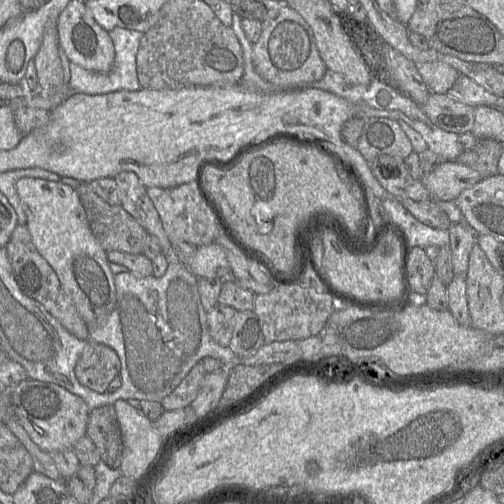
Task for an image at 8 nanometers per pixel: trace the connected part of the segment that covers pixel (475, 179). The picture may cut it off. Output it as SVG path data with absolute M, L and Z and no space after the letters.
M446 161L437 166L430 173L422 176L422 183L427 188L434 200L453 201L456 200L462 191L477 184L483 177L479 172L457 161Z

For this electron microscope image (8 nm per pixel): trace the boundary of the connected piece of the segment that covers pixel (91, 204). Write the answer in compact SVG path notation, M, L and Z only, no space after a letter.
M81 182L75 188L85 210L92 234L105 252L119 251L128 254L142 254L144 241L148 233L121 205L110 205L99 197L89 183Z

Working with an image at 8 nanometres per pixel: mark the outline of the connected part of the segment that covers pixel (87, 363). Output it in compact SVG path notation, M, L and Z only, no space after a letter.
M89 341L76 362L74 373L80 384L105 393L112 380L120 375L121 363L110 347Z

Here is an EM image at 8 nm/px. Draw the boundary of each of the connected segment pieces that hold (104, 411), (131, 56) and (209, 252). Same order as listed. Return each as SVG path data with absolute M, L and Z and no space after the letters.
M114 404L90 412L86 435L96 446L101 460L110 468L120 469L123 442Z
M116 27L109 31L109 35L115 47L115 59L113 67L109 72L100 73L86 70L70 61L69 86L71 87L71 94L104 94L117 90L133 91L142 88L137 75L136 56L143 33L136 30Z
M215 243L197 247L194 257L186 266L197 278L225 280L231 277L225 251Z

